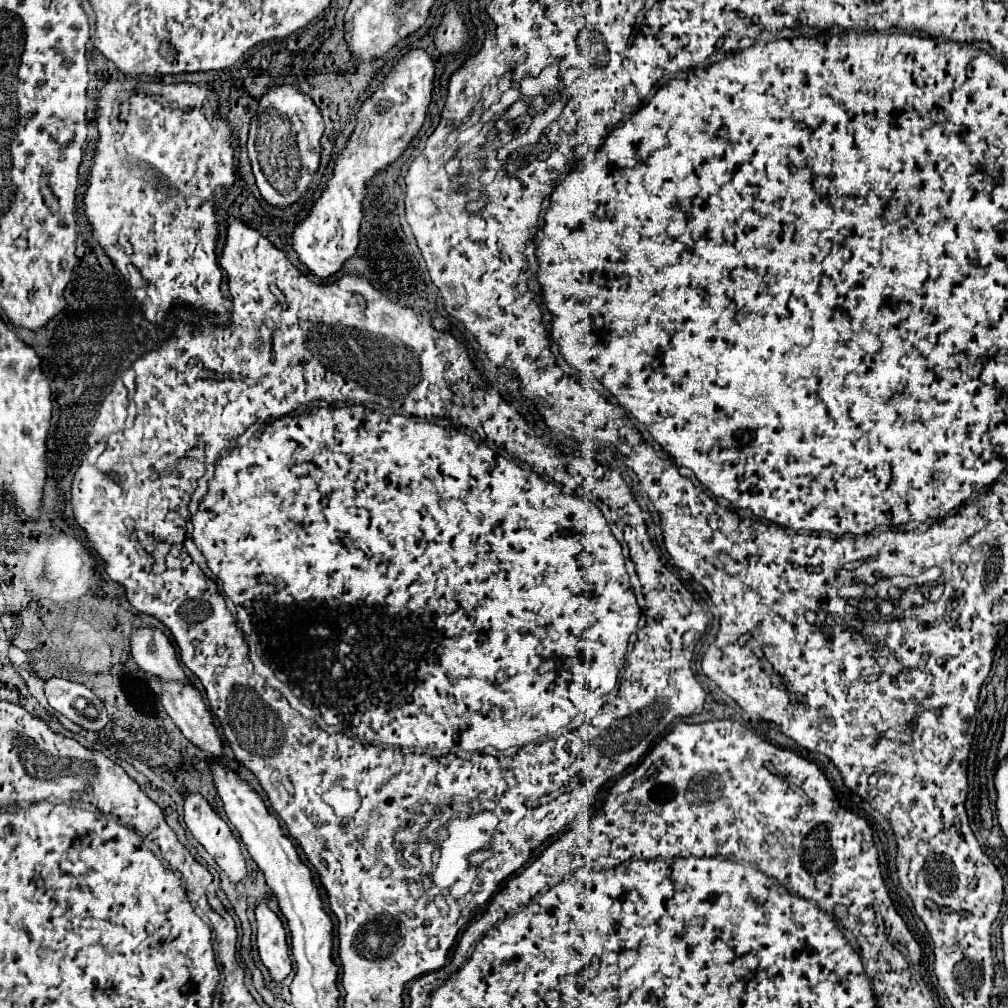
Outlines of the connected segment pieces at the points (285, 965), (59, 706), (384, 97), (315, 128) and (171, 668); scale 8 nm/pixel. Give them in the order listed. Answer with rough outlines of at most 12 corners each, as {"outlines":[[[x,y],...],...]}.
{"outlines":[[[255,904],[257,948],[273,980],[291,972],[285,926]],[[45,680],[51,708],[85,730],[109,722],[105,704],[85,684]],[[407,52],[359,108],[333,176],[295,224],[321,280],[359,244],[367,182],[425,122],[435,64]],[[297,86],[267,88],[249,126],[261,196],[285,208],[319,166],[323,118]],[[135,628],[131,656],[141,670],[187,682],[161,630]]]}

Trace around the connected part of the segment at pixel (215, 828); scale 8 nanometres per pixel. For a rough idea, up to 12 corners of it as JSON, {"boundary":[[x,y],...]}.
{"boundary":[[185,794],[185,824],[219,868],[241,882],[245,858],[209,802]]}

